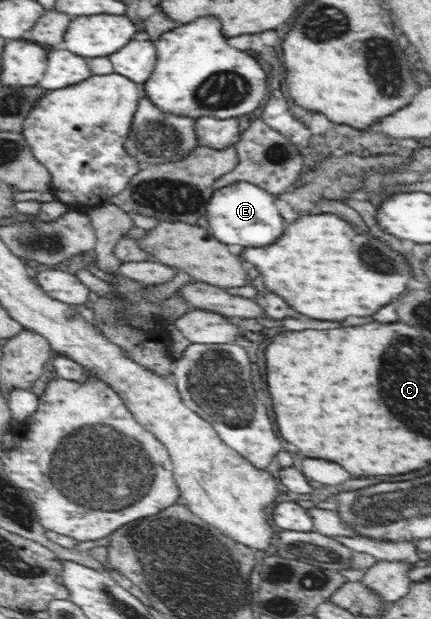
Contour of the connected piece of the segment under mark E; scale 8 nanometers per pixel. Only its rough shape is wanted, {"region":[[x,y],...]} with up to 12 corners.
{"region":[[236,182],[205,216],[222,243],[264,247],[284,233],[275,196]]}

